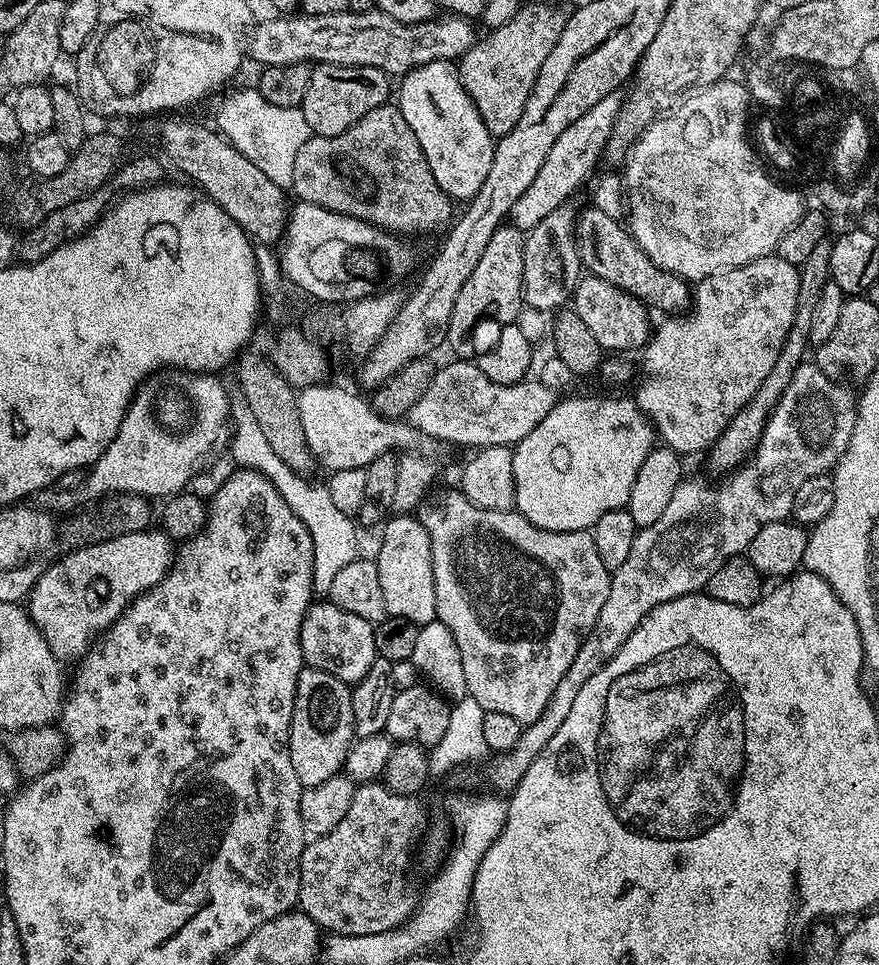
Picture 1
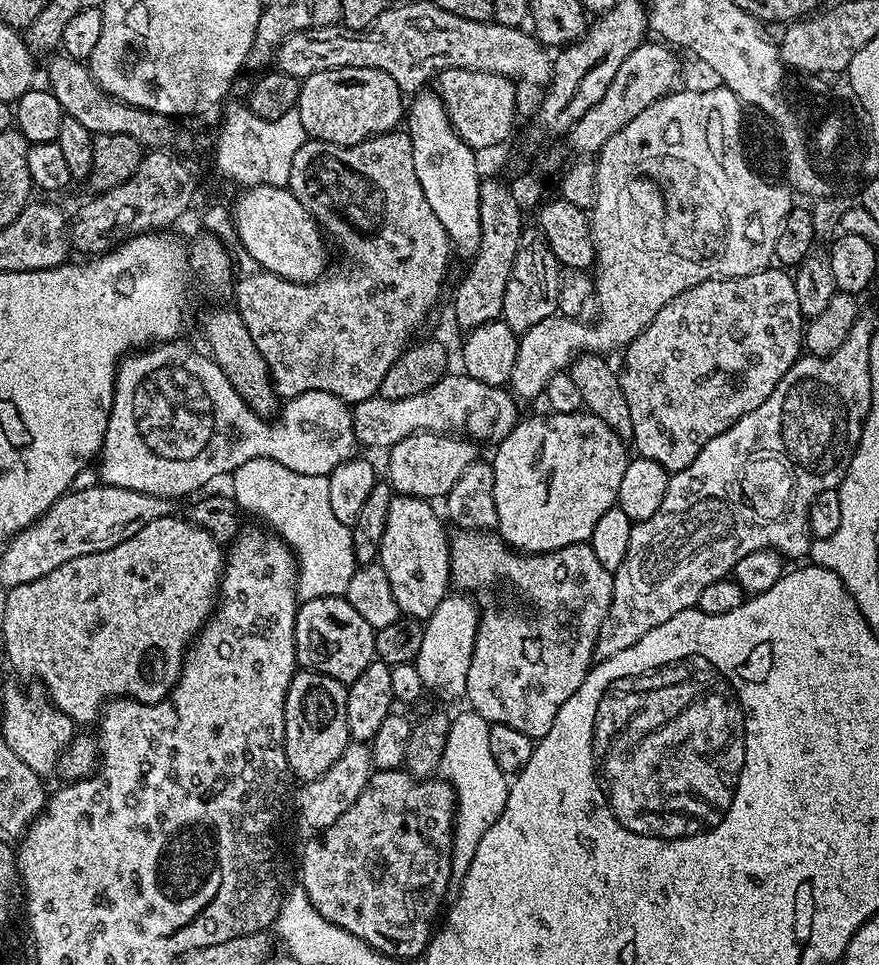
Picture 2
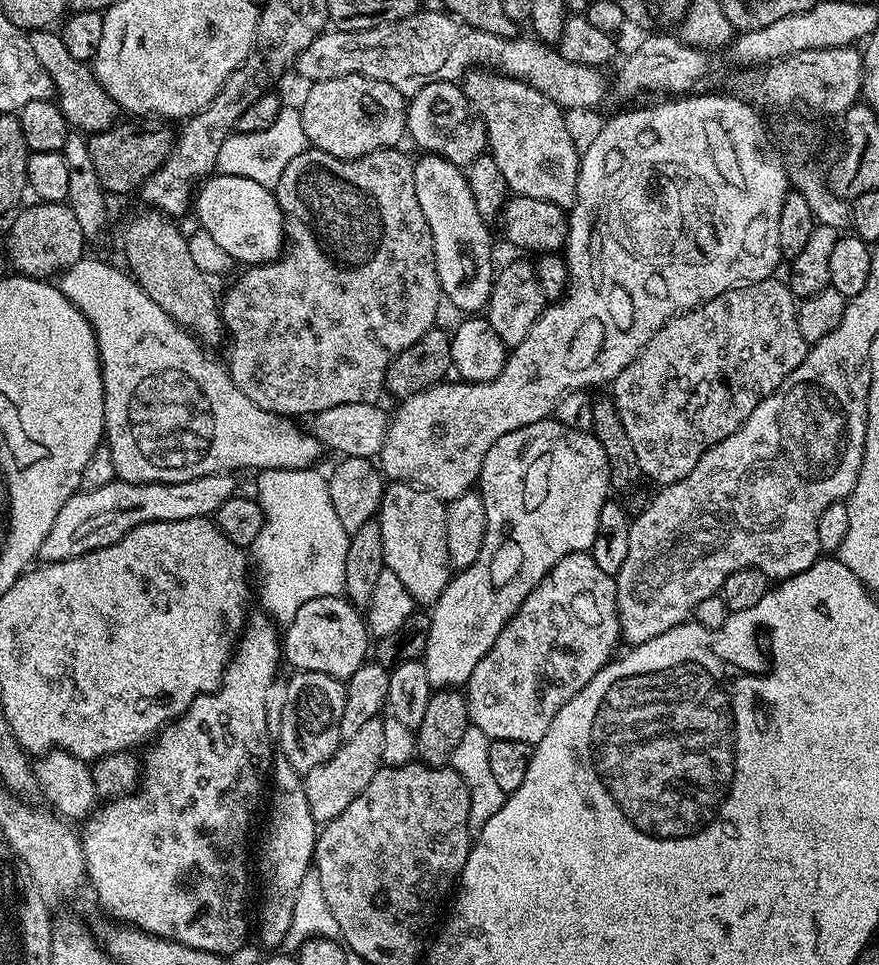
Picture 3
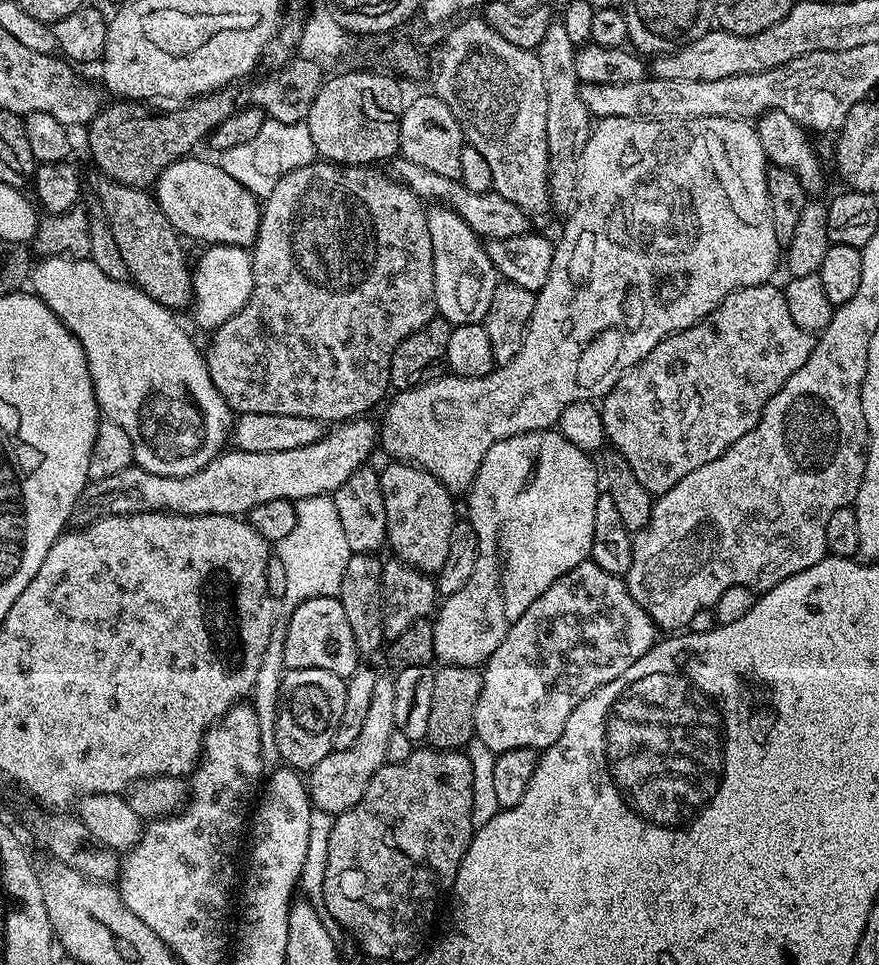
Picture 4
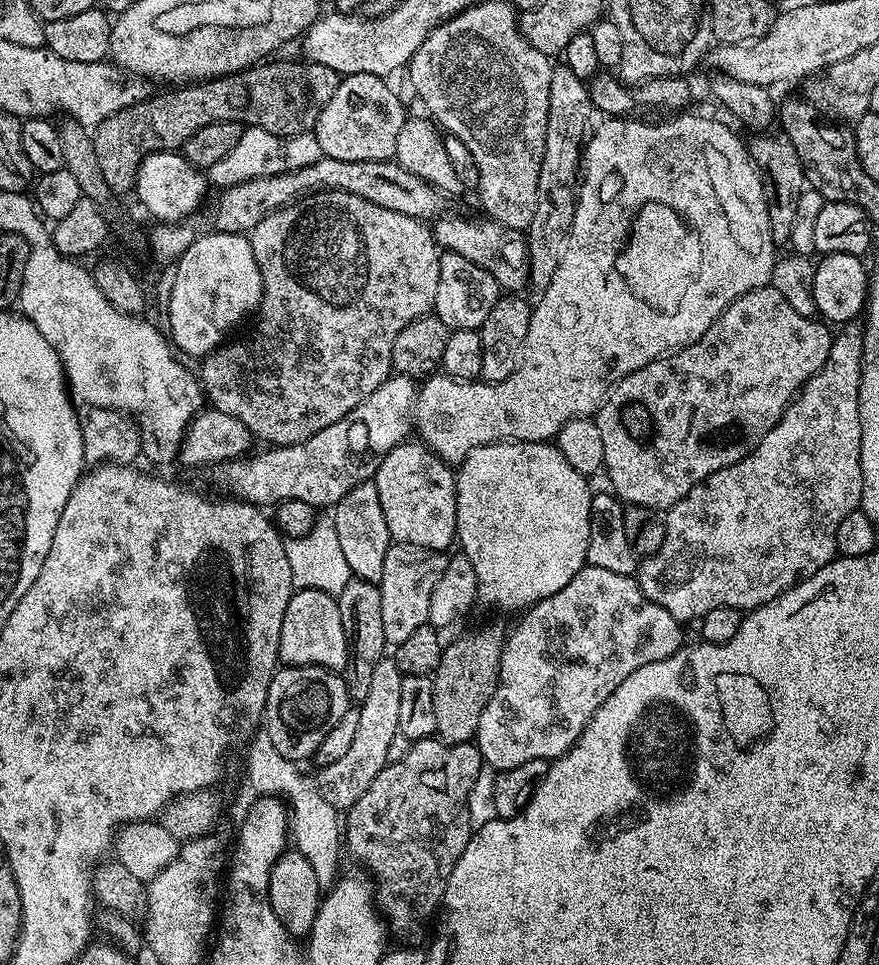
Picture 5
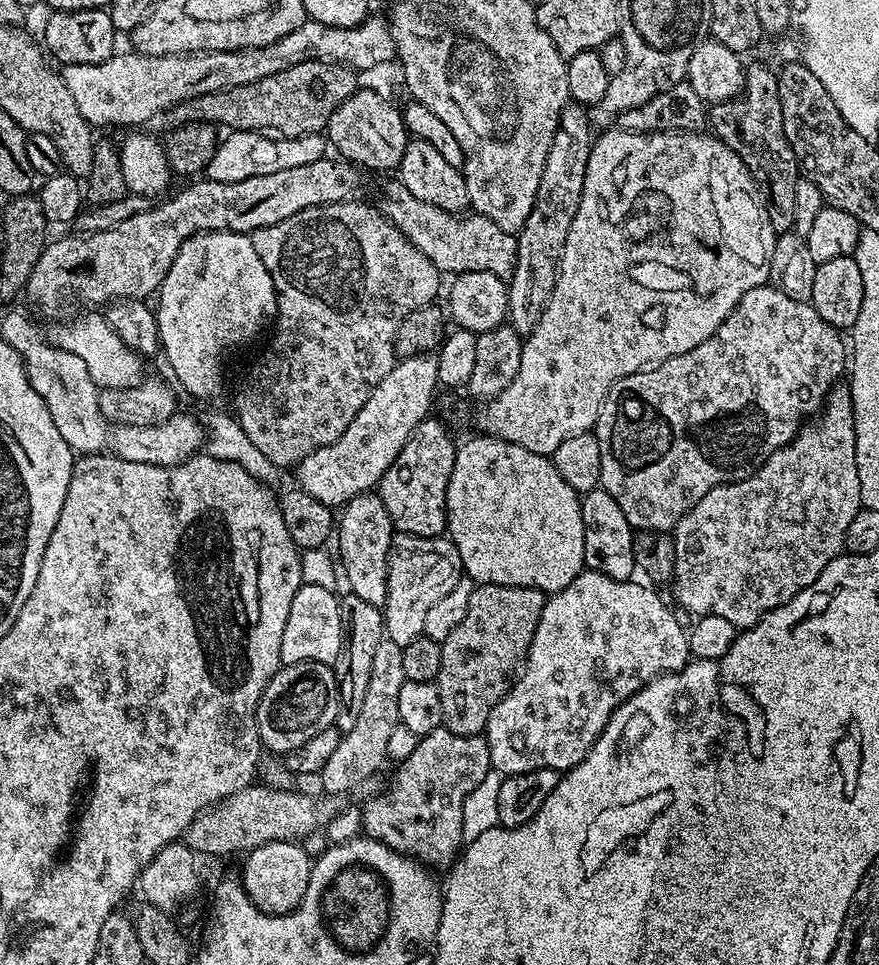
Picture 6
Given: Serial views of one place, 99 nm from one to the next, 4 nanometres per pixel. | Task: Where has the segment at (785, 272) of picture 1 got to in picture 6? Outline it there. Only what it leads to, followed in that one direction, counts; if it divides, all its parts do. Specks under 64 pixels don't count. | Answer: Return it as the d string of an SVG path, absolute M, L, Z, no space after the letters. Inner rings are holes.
M771 286L755 288L742 294L738 306L734 306L732 313L722 322L722 326L718 326L715 334L706 338L702 346L694 346L694 350L686 354L672 356L661 364L630 374L618 381L610 390L610 394L606 394L594 429L594 435L598 438L598 450L602 454L599 487L605 488L610 498L618 502L622 514L626 514L626 522L630 522L632 529L640 532L671 533L677 522L702 499L703 495L710 494L714 486L733 484L761 468L770 458L770 454L792 442L800 431L801 424L821 411L832 385L843 377L840 376L843 372L844 375L846 372L846 340L840 336L843 335L837 328L822 319L818 310L814 310L812 303L807 300L795 300L790 298L790 294L782 294L782 290Z

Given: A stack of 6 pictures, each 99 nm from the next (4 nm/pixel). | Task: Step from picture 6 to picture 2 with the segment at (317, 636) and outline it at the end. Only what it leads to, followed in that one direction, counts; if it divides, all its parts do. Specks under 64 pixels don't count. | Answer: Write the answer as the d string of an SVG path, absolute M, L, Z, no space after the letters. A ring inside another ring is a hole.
M313 596L296 609L296 663L301 669L321 672L347 686L376 659L376 629L350 606L344 596Z

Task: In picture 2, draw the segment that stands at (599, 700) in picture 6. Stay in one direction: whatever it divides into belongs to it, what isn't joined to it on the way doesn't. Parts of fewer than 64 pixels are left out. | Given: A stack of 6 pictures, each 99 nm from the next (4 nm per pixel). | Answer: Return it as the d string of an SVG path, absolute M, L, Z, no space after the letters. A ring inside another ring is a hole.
M460 530L451 537L450 547L452 557L450 558L450 570L452 571L451 583L456 584L461 593L471 594L473 597L480 596L478 608L480 613L480 627L476 629L476 642L472 651L472 665L466 674L466 697L471 711L477 712L489 725L501 724L502 726L514 726L514 730L522 730L522 734L533 738L539 738L547 734L550 726L554 726L554 718L558 710L572 695L582 686L582 682L588 676L589 668L593 667L596 655L596 639L598 630L610 610L612 601L612 578L613 573L598 562L598 557L594 555L591 543L571 544L565 548L559 548L553 552L537 552L535 554L523 554L515 550L504 541L504 537L492 530Z

